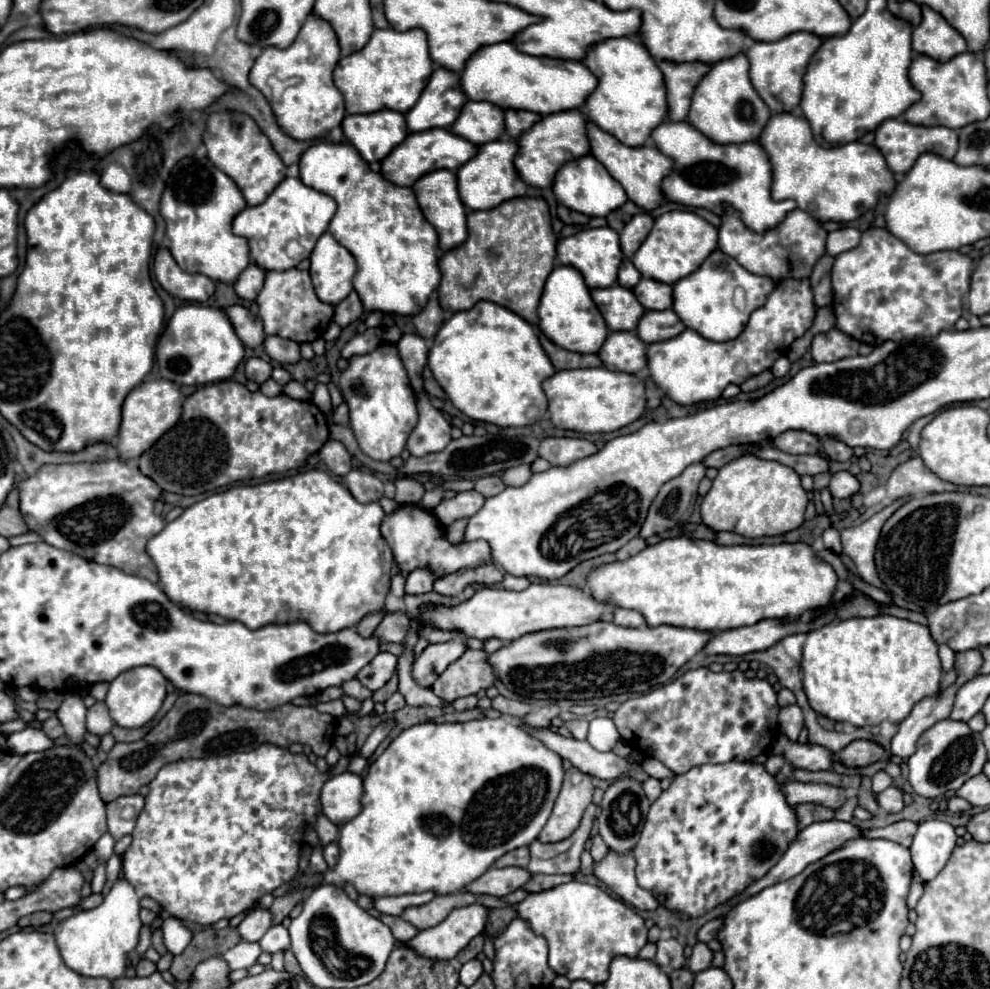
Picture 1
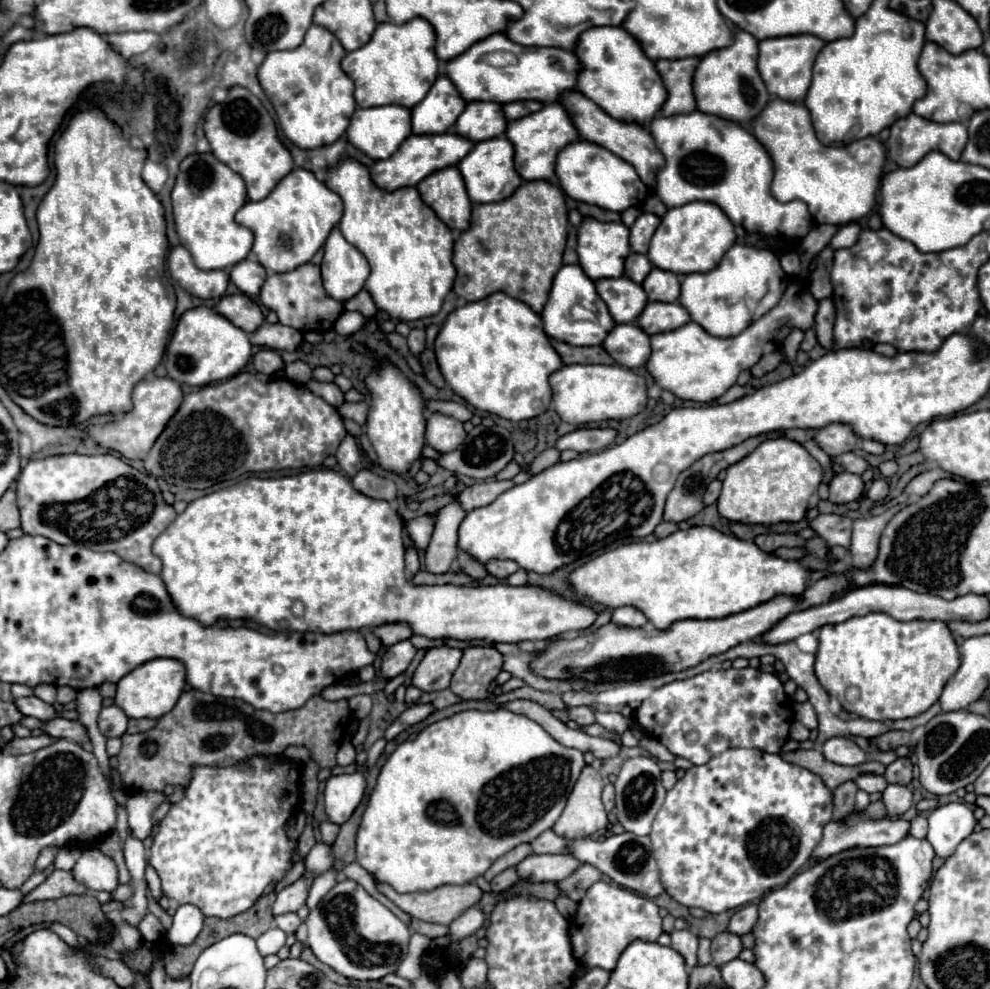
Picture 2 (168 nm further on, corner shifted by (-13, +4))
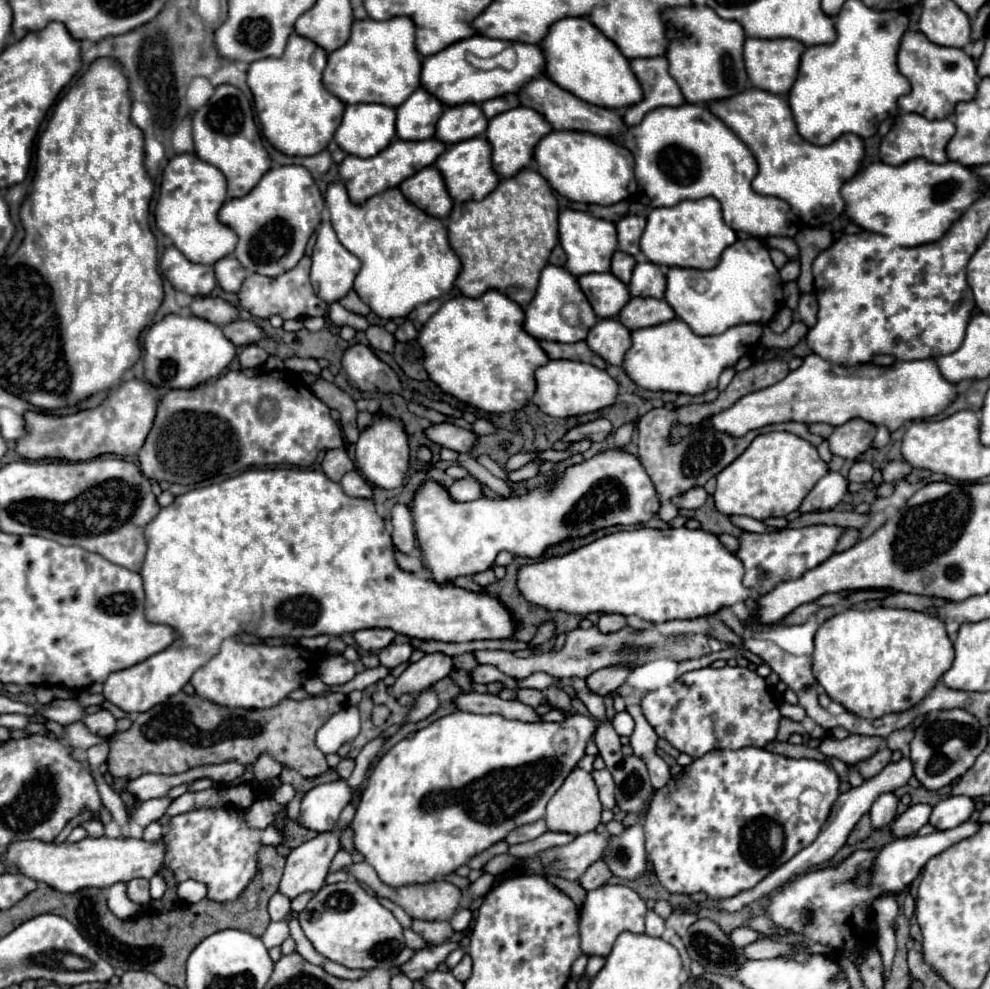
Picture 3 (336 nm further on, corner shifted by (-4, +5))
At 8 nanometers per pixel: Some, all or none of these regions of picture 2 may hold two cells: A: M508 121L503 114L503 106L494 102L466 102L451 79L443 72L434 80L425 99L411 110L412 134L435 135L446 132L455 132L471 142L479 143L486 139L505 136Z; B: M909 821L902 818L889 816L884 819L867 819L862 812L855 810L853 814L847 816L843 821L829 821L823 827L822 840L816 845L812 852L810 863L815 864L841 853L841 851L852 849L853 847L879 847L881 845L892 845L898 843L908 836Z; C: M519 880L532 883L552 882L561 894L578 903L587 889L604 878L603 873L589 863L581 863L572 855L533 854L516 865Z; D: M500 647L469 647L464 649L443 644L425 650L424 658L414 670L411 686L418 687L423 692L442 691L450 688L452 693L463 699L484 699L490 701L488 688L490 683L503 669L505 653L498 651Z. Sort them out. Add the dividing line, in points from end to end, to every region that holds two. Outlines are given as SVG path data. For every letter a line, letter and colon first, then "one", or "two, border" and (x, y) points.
A: two, border (467, 102), (454, 121), (452, 130)
B: one
C: two, border (582, 863), (572, 873), (554, 883)
D: two, border (463, 651), (457, 667), (452, 673), (449, 687)

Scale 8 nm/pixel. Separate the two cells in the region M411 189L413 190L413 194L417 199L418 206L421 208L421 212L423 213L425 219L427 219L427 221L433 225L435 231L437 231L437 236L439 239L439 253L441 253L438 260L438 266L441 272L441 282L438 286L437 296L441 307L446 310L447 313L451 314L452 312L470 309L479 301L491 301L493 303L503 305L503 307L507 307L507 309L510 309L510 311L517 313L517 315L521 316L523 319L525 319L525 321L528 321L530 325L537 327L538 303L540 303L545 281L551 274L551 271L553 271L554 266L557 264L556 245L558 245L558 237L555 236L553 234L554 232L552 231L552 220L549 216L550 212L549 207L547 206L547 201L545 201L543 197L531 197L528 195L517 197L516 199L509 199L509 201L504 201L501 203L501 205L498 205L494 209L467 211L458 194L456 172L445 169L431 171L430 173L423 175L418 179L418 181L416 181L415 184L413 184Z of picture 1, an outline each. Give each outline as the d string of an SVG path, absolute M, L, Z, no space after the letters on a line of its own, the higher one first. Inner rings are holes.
M445 169L431 171L419 178L411 189L425 219L437 231L439 253L445 254L450 249L465 243L468 237L466 226L467 210L458 194L456 172Z
M528 195L517 197L516 199L509 199L509 201L504 201L501 203L501 205L498 205L494 209L467 211L467 240L465 243L459 245L459 247L455 247L454 249L447 251L445 254L439 255L438 260L438 266L441 272L441 282L438 286L437 296L441 307L446 310L447 313L451 314L452 312L456 311L465 311L466 309L474 307L479 301L485 300L503 305L503 307L507 307L507 309L510 309L510 311L513 311L513 313L517 313L517 315L521 316L523 319L525 319L525 321L528 321L530 325L534 325L534 327L538 326L538 303L540 303L545 281L551 274L551 271L553 271L554 266L557 264L556 245L558 245L558 237L553 234L554 232L552 231L551 227L552 220L549 216L550 212L547 204L547 201L545 201L543 197L531 197Z

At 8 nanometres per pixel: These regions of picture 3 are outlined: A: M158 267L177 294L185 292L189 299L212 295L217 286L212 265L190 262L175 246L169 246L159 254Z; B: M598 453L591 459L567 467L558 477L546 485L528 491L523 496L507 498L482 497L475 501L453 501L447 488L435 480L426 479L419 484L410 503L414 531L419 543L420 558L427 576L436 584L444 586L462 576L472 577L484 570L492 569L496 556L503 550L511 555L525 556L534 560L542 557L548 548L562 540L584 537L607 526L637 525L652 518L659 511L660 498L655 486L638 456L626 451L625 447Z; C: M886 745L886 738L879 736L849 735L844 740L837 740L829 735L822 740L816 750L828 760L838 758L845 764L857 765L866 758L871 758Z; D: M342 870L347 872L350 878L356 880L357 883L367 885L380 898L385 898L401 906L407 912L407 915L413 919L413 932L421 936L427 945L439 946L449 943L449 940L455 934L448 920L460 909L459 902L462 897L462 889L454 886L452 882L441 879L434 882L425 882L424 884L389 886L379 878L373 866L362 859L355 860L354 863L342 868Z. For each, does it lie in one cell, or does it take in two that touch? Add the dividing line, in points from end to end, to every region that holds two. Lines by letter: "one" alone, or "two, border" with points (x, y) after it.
A: one
B: one
C: one
D: two, border (413, 919), (430, 920), (447, 921)

